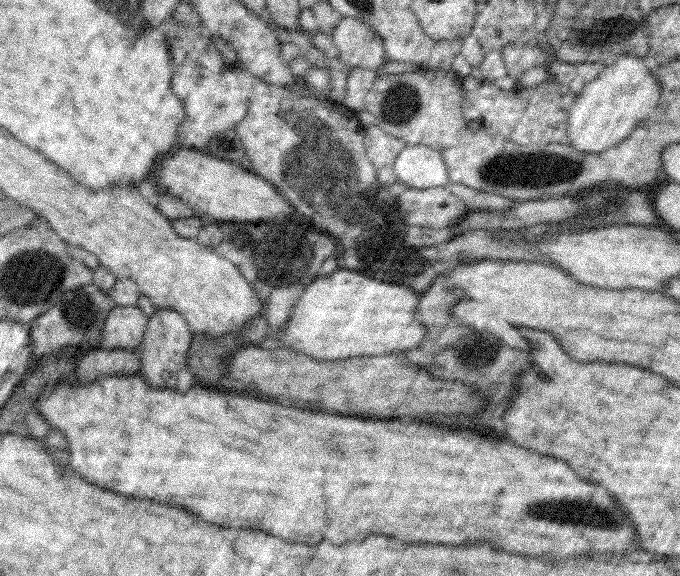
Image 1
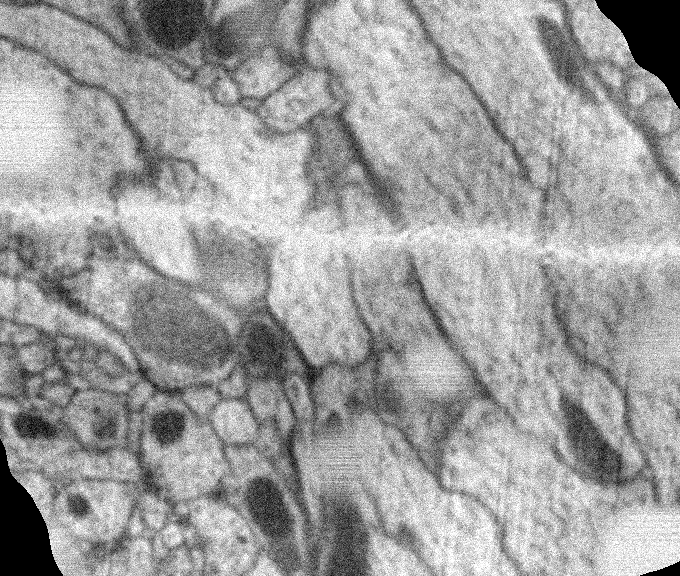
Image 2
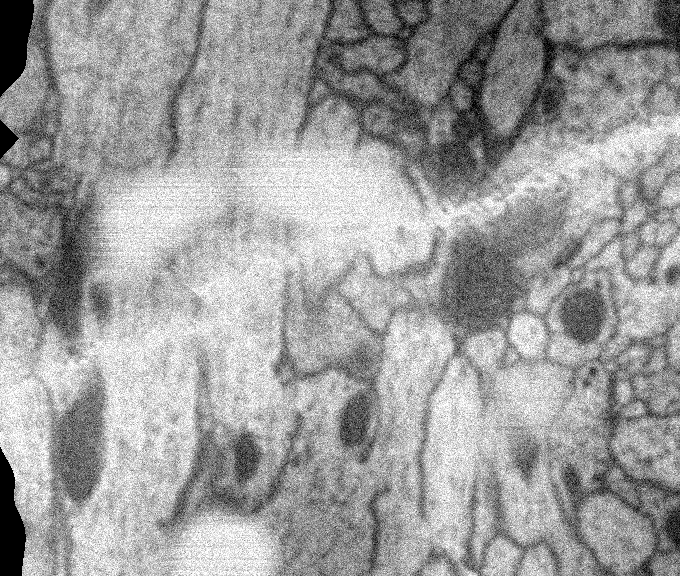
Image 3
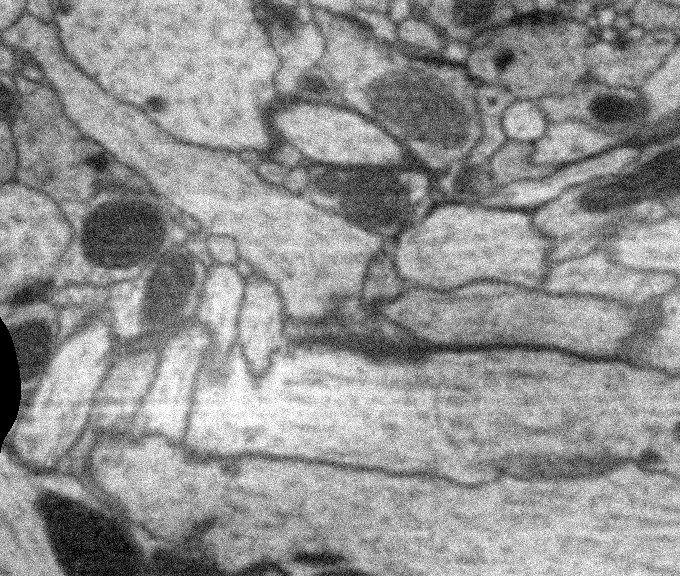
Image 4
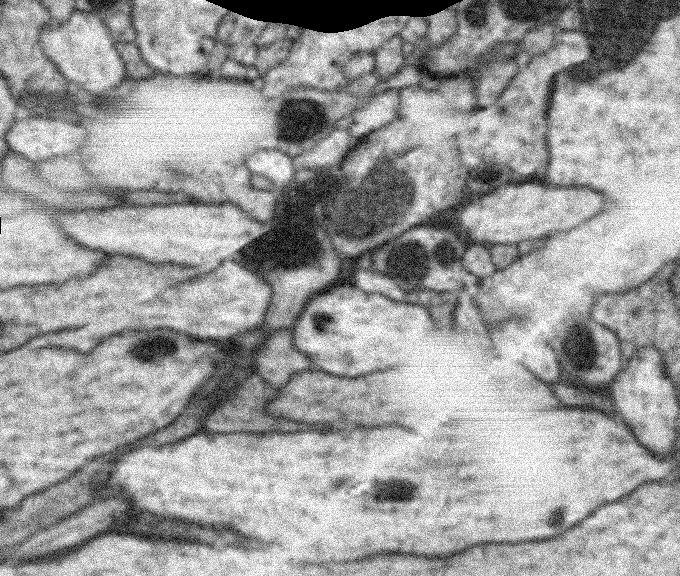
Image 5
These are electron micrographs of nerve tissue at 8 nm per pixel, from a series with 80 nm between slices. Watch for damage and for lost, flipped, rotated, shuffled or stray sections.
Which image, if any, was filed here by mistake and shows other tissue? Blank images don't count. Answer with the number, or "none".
none

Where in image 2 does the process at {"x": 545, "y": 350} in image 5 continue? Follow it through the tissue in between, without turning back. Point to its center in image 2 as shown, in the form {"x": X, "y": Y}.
{"x": 264, "y": 73}

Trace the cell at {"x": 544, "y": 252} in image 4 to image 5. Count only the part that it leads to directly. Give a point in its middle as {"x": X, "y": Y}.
{"x": 348, "y": 332}

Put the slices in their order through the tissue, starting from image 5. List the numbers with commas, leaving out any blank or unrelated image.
5, 3, 1, 2, 4

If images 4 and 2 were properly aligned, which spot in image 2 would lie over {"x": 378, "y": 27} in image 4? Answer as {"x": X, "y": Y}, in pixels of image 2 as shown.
{"x": 84, "y": 327}

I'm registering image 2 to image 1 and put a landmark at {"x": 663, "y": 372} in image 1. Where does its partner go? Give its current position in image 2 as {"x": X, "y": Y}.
{"x": 516, "y": 573}

